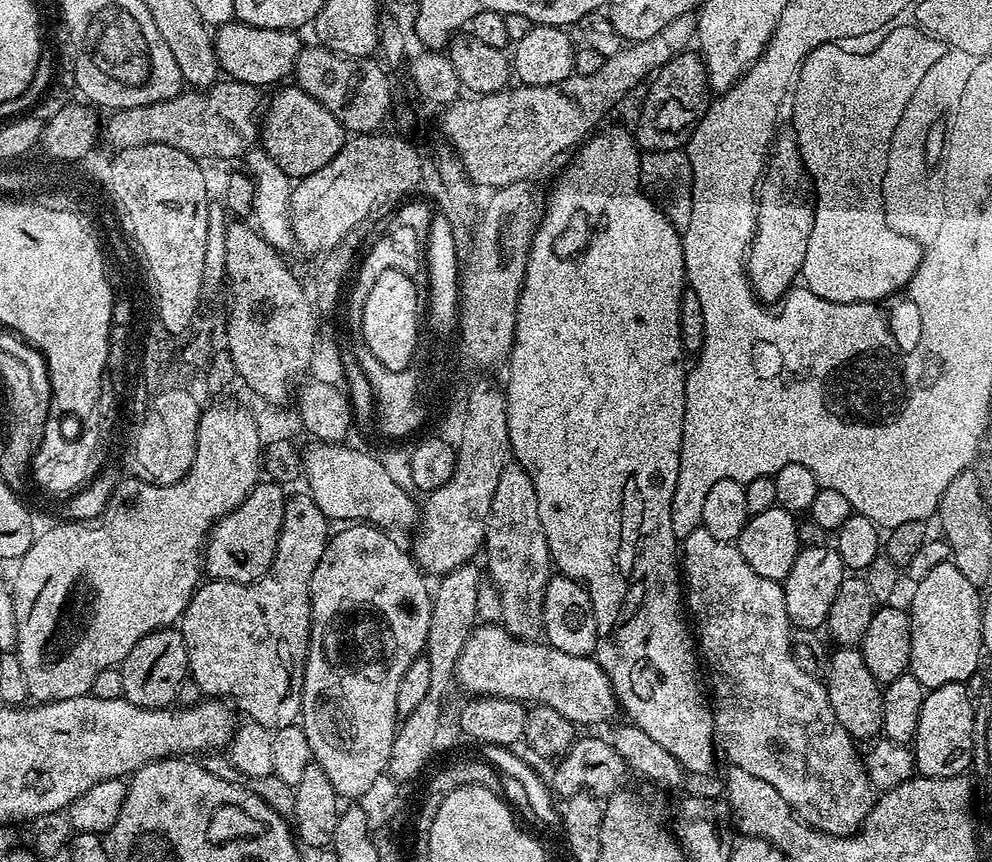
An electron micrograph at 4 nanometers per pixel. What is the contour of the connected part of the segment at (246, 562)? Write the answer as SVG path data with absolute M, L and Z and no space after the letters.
M261 482L230 514L216 521L202 553L202 568L211 579L252 584L262 579L274 562L282 530L286 492L275 482Z

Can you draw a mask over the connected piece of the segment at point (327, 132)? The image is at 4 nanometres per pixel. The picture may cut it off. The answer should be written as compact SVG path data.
M295 86L283 88L279 89L281 92L269 104L267 101L266 111L262 116L262 147L270 154L270 158L274 158L274 162L278 162L278 166L282 166L287 176L293 178L309 176L314 174L314 170L322 170L322 166L326 166L326 162L330 162L330 158L334 158L334 154L340 152L346 139L346 129L340 125L338 118L334 118L334 114L330 114L330 110L326 110L326 106L310 98L310 94L306 94L301 88Z

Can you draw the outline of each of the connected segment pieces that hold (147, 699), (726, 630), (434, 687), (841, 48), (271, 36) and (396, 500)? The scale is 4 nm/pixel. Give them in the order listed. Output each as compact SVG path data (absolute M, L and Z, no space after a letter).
M175 627L160 628L142 637L119 665L123 699L139 708L167 708L176 700L182 682L189 675L186 642Z
M701 526L691 529L682 540L682 584L686 589L686 608L694 621L694 632L698 637L698 652L706 665L707 675L708 672L712 675L710 700L714 705L716 717L716 738L719 751L723 755L724 752L728 755L729 761L727 763L747 770L749 774L754 774L754 778L762 778L762 782L770 782L770 786L774 786L774 790L778 790L778 794L782 794L782 798L786 798L786 802L792 807L793 812L811 828L816 828L831 836L851 836L859 832L874 803L874 789L868 777L868 769L864 766L861 753L856 753L857 741L853 740L846 730L842 730L838 718L834 718L834 710L830 706L827 687L817 677L806 674L795 661L793 652L794 629L786 614L783 583L770 578L762 578L762 574L757 574L750 566L750 562L746 562L746 558L742 558L735 543L714 538L714 534L710 534L710 530Z
M467 563L443 575L439 579L438 590L434 592L430 630L427 631L424 651L424 658L430 662L430 690L426 692L426 698L431 698L433 703L445 701L445 695L454 684L457 660L478 620L478 586L482 583L482 574L480 576L475 566Z
M892 26L883 33L884 41L877 46L873 52L851 52L851 47L845 46L840 42L823 44L812 51L804 63L801 64L798 75L803 79L803 83L799 83L798 103L799 113L795 124L800 128L799 138L803 140L803 149L806 156L804 157L804 170L808 174L811 187L814 189L814 226L810 230L810 242L806 246L806 258L800 267L800 276L802 277L803 287L809 288L814 294L818 294L818 298L826 298L830 302L841 302L841 300L852 299L872 299L872 296L884 295L888 289L896 288L896 285L904 281L908 273L912 272L916 260L918 260L918 248L910 242L904 240L896 234L892 234L890 230L884 228L882 222L882 210L880 210L880 188L878 182L886 182L888 176L888 166L890 166L890 156L894 150L894 126L898 120L898 114L904 106L904 100L908 96L914 96L922 82L924 82L926 72L930 65L930 58L935 61L945 57L949 50L947 44L940 43L939 40L928 35L927 32L919 27L911 26L912 28L896 28Z
M233 22L230 24L221 24L219 25L219 27L215 29L214 32L214 43L216 45L216 60L220 64L221 69L223 69L223 71L227 73L227 75L231 77L231 79L238 80L242 84L254 84L257 86L265 86L264 84L277 83L276 85L279 85L281 82L284 82L284 81L279 82L279 80L284 80L287 78L287 76L289 79L289 77L293 75L296 66L296 60L297 58L300 57L300 49L302 47L302 41L300 41L299 38L296 36L299 35L297 35L295 31L286 28L283 28L282 30L274 30L273 28L259 28L258 26L250 26L249 24L241 24L239 22Z
M316 442L313 445L309 452L303 453L302 472L306 480L308 476L307 491L312 501L329 521L363 522L385 530L408 528L411 524L413 527L417 523L417 497L388 473L387 466L378 457L371 456L360 448L347 448L349 445L344 442Z

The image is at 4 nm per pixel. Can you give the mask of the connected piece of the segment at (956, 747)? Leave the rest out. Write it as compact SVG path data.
M947 684L931 689L922 702L922 714L918 714L918 730L914 741L916 770L921 776L950 778L963 776L974 764L974 712L972 698L963 684Z

